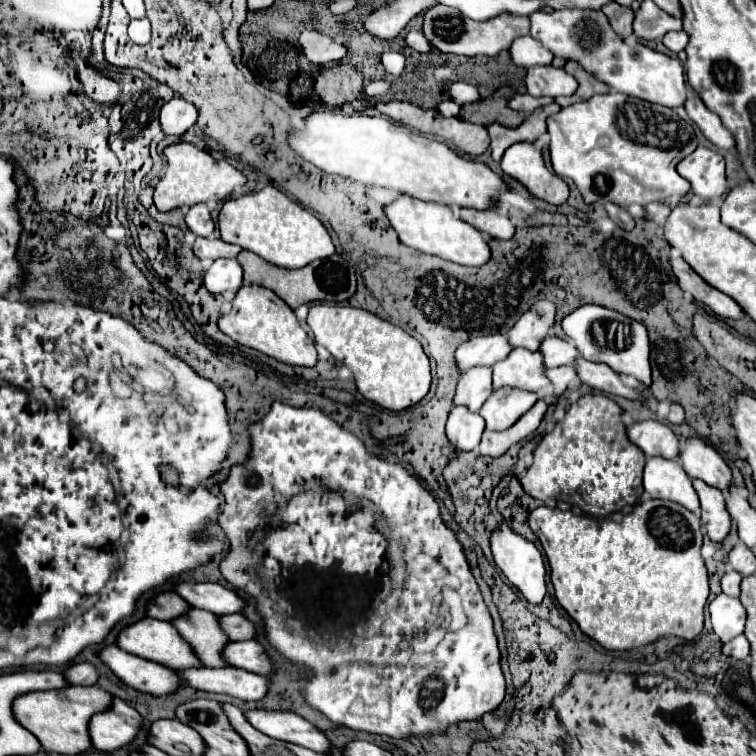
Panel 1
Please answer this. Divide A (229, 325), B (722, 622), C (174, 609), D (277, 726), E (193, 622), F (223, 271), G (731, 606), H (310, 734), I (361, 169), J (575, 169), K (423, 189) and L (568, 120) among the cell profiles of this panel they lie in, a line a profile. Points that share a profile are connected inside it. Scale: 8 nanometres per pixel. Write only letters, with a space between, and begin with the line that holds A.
A
B G
C
D H
E
F
I K
J L

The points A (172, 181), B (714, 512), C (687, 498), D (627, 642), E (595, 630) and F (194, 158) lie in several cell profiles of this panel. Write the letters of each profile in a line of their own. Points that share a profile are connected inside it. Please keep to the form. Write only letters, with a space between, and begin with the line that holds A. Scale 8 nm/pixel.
A F
B
C
D E

